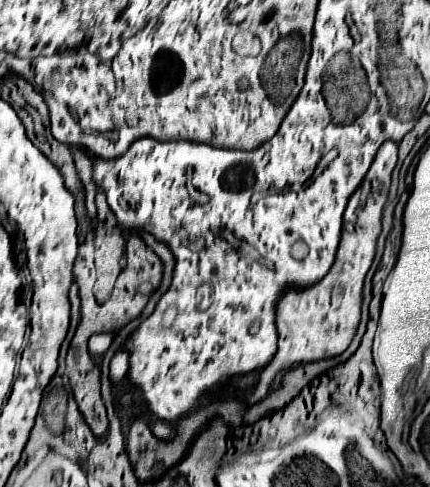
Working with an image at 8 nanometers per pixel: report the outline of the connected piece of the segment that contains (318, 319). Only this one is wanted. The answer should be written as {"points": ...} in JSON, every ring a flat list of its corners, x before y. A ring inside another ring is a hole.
{"points":[[386,141,378,149,362,185,350,197,350,205,344,211,342,241,338,247,338,257,330,273,322,279,322,283,302,293,286,293,286,297,282,297,282,301,278,303,278,319,276,319,278,353,276,353,276,359,270,363,270,367,264,369,258,381,272,385,276,375,282,371,288,371,292,365,312,363,312,361,342,355,352,343,358,331,360,315,362,315,364,279,376,255,376,251,370,251,370,245,378,245,378,237,382,231,382,209,388,197,390,175,396,165,396,159,398,159,398,145,392,141]]}

